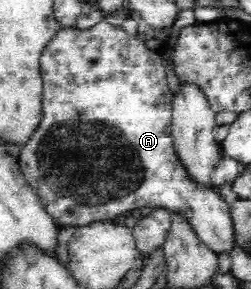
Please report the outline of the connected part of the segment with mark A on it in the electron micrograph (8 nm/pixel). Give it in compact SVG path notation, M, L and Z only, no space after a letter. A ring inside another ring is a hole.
M105 20L100 21L100 23L89 30L79 30L73 27L58 31L48 45L44 47L39 59L42 80L42 110L38 125L32 130L30 137L22 145L21 153L18 157L19 170L23 173L26 183L38 196L46 213L59 225L78 227L92 222L114 221L116 216L124 217L134 211L134 209L150 206L153 209L165 209L172 217L183 219L192 228L192 231L195 231L199 240L206 243L216 253L220 250L226 250L229 253L232 241L235 239L228 204L222 199L218 189L214 188L212 184L206 184L206 182L194 179L194 176L190 174L188 168L180 160L180 156L176 154L171 126L173 94L170 85L168 85L164 65L165 61L162 55L157 51L148 49L142 39L128 35L128 33L123 31L122 27L109 25Z

